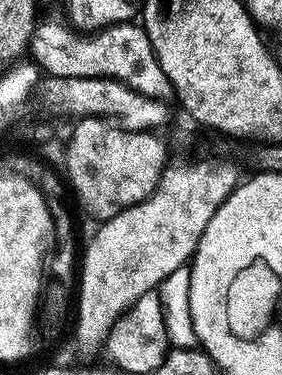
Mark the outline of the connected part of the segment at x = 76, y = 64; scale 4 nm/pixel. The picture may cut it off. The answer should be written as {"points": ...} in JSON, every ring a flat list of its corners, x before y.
{"points":[[49,17,45,21,44,18,33,27,28,52,37,68,51,77,106,77,121,81,148,97,162,99,174,92,174,85,163,67,159,67,151,39,141,23,122,21,120,25,109,25,82,35,68,20,56,21]]}

